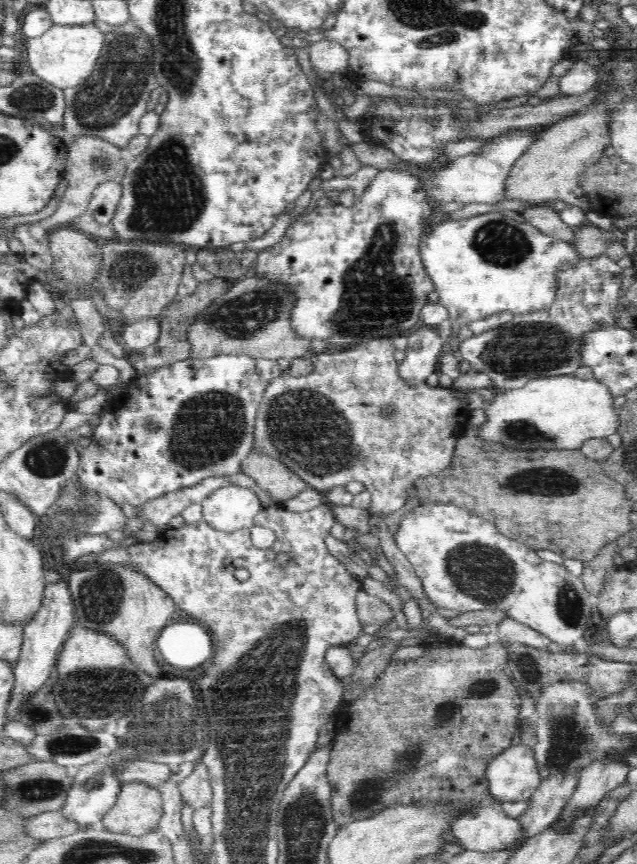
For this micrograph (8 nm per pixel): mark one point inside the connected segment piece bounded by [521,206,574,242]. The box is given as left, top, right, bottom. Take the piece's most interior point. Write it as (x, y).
(545, 219)

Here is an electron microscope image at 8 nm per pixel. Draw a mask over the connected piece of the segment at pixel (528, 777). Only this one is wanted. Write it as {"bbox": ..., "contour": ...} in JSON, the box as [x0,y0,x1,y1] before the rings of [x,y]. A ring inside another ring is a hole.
{"bbox":[485,743,543,803],"contour":[[[514,743],[506,750],[502,750],[500,754],[496,755],[496,758],[489,762],[485,773],[487,774],[489,798],[502,803],[529,800],[543,781],[543,778],[538,774],[533,748],[522,743]]]}

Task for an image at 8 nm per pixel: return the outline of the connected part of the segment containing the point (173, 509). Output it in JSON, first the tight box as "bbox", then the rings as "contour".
{"bbox":[136,475,232,527],"contour":[[[226,475],[211,477],[204,479],[198,485],[148,500],[136,509],[139,511],[139,516],[145,517],[147,521],[153,522],[158,527],[166,527],[174,516],[181,515],[190,504],[202,504],[202,500],[208,498],[208,494],[230,485],[232,482]]]}

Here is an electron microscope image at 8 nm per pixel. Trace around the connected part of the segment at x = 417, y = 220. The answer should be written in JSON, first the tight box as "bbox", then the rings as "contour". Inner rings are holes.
{"bbox":[254,169,435,350],"contour":[[[386,169],[378,171],[372,182],[368,184],[364,195],[360,199],[356,199],[353,207],[344,207],[341,204],[317,206],[309,213],[296,217],[294,222],[290,222],[290,226],[286,229],[285,235],[279,243],[258,252],[258,262],[256,262],[256,268],[254,268],[255,276],[286,285],[296,297],[296,304],[294,304],[292,314],[290,314],[290,323],[292,323],[294,334],[312,341],[327,340],[329,350],[339,350],[364,344],[365,341],[371,339],[391,338],[396,335],[407,334],[421,325],[420,311],[428,302],[426,296],[435,290],[435,286],[432,279],[427,275],[427,271],[424,270],[419,251],[419,246],[429,230],[426,229],[426,226],[428,226],[426,220],[432,215],[434,202],[428,199],[426,190],[423,190],[420,186],[419,178],[412,175],[408,170]]]}

